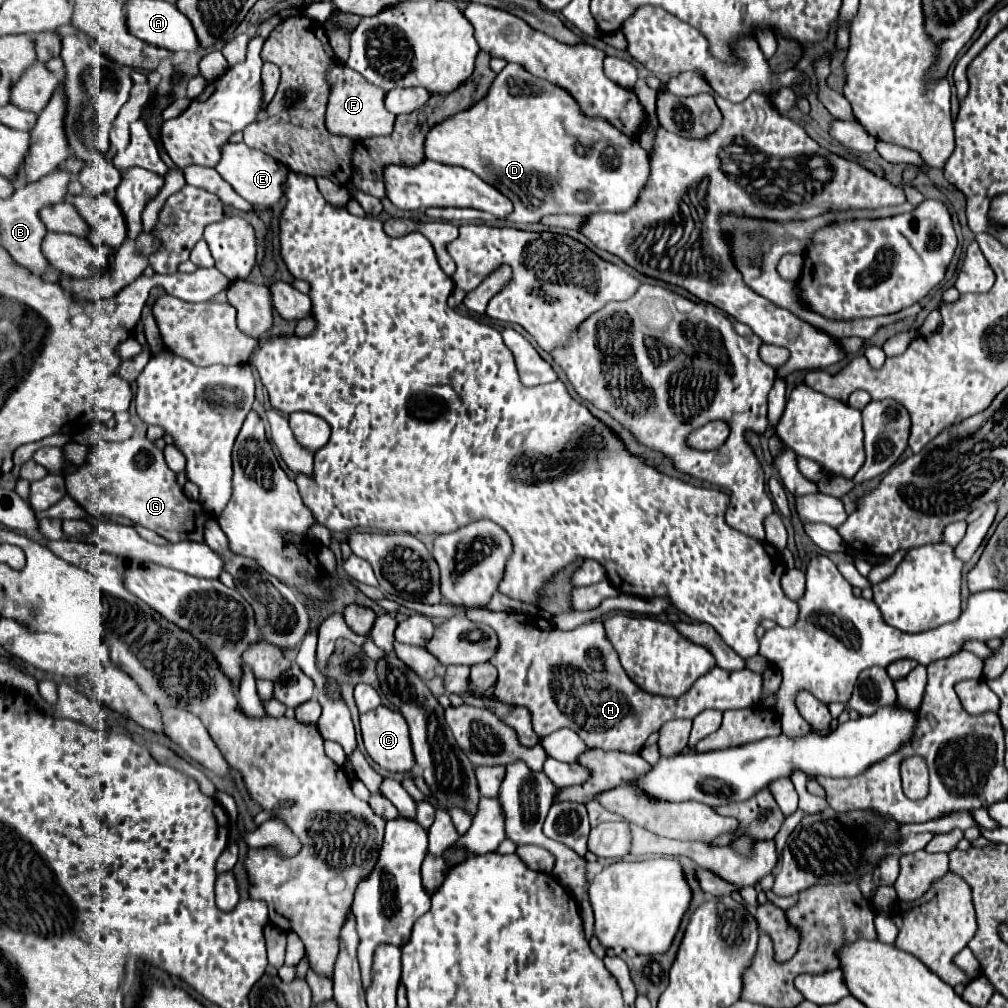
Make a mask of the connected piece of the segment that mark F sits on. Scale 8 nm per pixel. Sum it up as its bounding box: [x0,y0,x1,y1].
[327,64,395,140]

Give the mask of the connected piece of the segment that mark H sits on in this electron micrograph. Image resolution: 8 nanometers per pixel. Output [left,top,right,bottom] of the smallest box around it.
[467,610,763,804]

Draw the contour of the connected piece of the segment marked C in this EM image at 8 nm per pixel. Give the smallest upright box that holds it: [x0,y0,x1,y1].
[361,706,415,772]

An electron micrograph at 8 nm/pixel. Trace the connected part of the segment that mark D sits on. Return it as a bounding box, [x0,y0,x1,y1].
[425,64,655,222]

